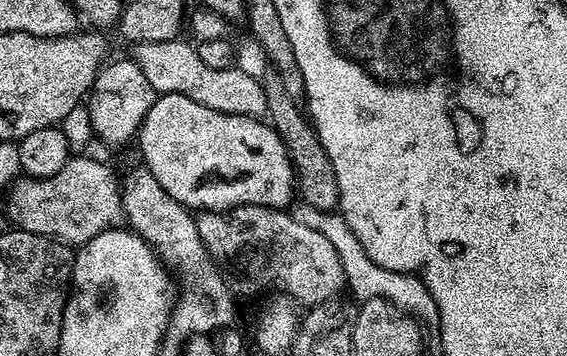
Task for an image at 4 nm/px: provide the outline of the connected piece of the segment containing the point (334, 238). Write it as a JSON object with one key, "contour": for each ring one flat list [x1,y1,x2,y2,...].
{"contour":[[307,209,304,219,308,228,316,228,316,232,320,232,332,243,332,248,336,248,336,252,340,256,340,264,344,264,346,286,355,294,355,296,353,295,355,299,387,298,403,314,418,319,419,323,437,323,438,309,421,278,416,274,392,272,388,268,380,268,380,264,376,264,376,260,372,260,368,256,368,252,364,252,364,248,360,248,360,240,356,240,356,236,348,228,348,224,343,220,341,213]]}

